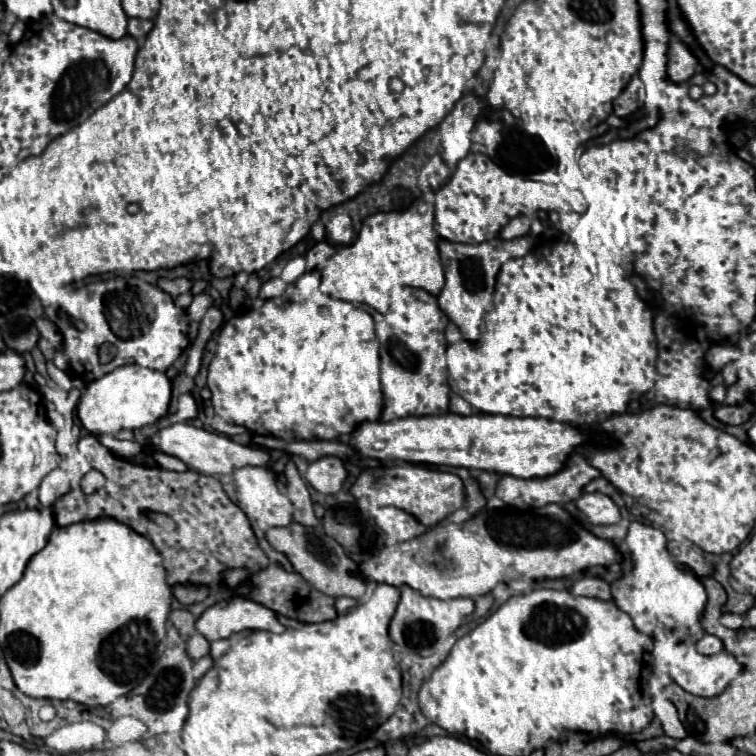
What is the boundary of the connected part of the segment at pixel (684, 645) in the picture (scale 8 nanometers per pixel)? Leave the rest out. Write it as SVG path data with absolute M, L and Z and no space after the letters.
M681 642L675 646L673 656L669 658L669 674L671 678L689 694L693 696L703 696L703 698L713 698L719 696L733 678L737 678L737 674L741 672L741 664L737 662L737 658L729 652L719 652L713 656L703 656L695 650L693 642Z

